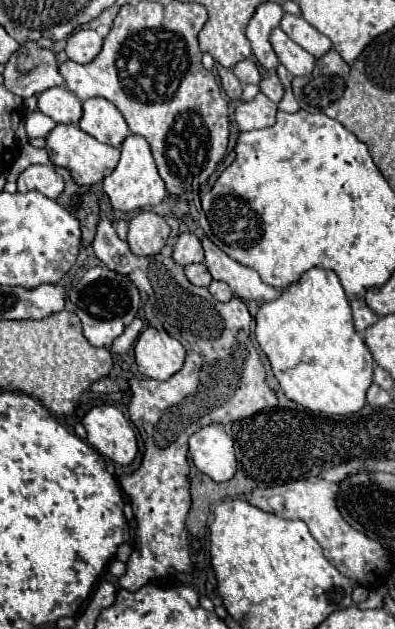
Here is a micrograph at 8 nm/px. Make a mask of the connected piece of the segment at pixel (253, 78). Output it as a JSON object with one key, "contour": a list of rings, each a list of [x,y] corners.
{"contour":[[[250,59],[240,61],[232,71],[234,71],[234,75],[236,75],[244,85],[248,85],[248,83],[258,85],[258,83],[260,83],[260,69],[258,69],[258,65],[256,65],[254,61],[250,61]]]}

